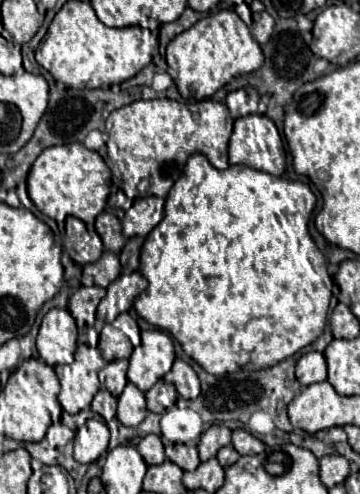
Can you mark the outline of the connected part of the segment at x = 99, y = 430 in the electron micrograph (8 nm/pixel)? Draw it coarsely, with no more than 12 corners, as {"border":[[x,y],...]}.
{"border":[[104,421],[76,431],[74,459],[86,465],[108,451]]}

